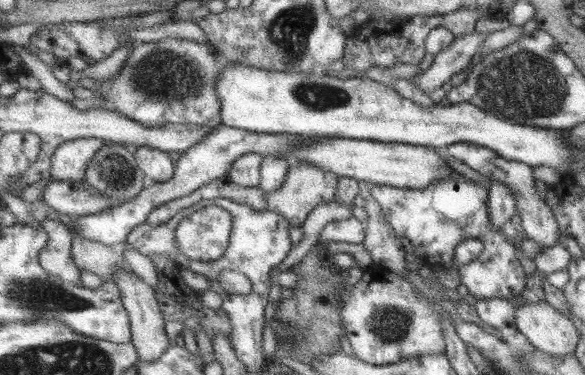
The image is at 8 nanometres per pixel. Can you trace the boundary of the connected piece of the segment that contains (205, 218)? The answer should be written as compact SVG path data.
M204 207L178 224L177 246L197 261L221 259L230 248L234 225L234 215L229 210Z

